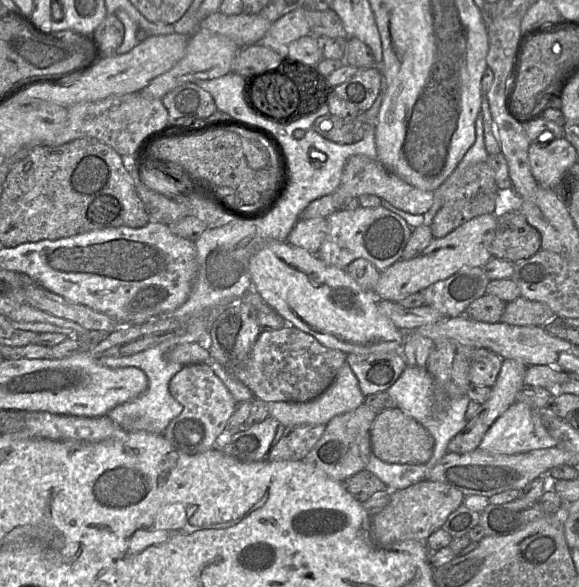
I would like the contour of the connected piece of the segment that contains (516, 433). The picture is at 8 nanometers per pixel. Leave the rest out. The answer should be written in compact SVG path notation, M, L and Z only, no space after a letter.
M515 401L486 432L479 448L491 453L515 455L556 445L556 440L542 423L541 411Z

